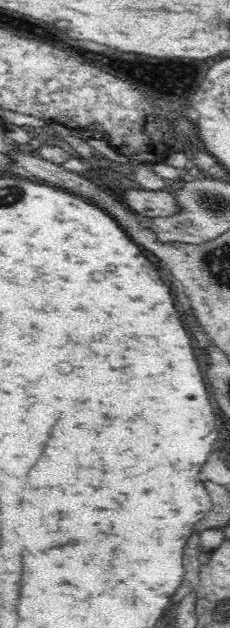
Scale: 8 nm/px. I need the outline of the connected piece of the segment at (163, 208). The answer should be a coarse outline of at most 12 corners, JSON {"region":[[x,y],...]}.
{"region":[[128,190],[126,202],[150,218],[174,216],[177,200],[164,190]]}

